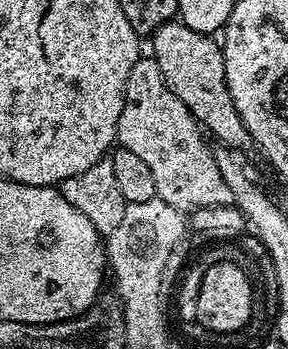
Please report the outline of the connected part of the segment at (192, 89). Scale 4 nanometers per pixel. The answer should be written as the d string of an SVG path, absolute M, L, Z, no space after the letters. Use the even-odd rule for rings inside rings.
M174 20L163 24L151 36L151 57L159 64L159 72L163 72L167 88L171 88L171 92L175 92L175 96L187 104L200 125L210 135L213 133L220 145L242 148L250 145L251 139L227 88L224 49L213 41L210 35L195 32L187 28L185 22Z

